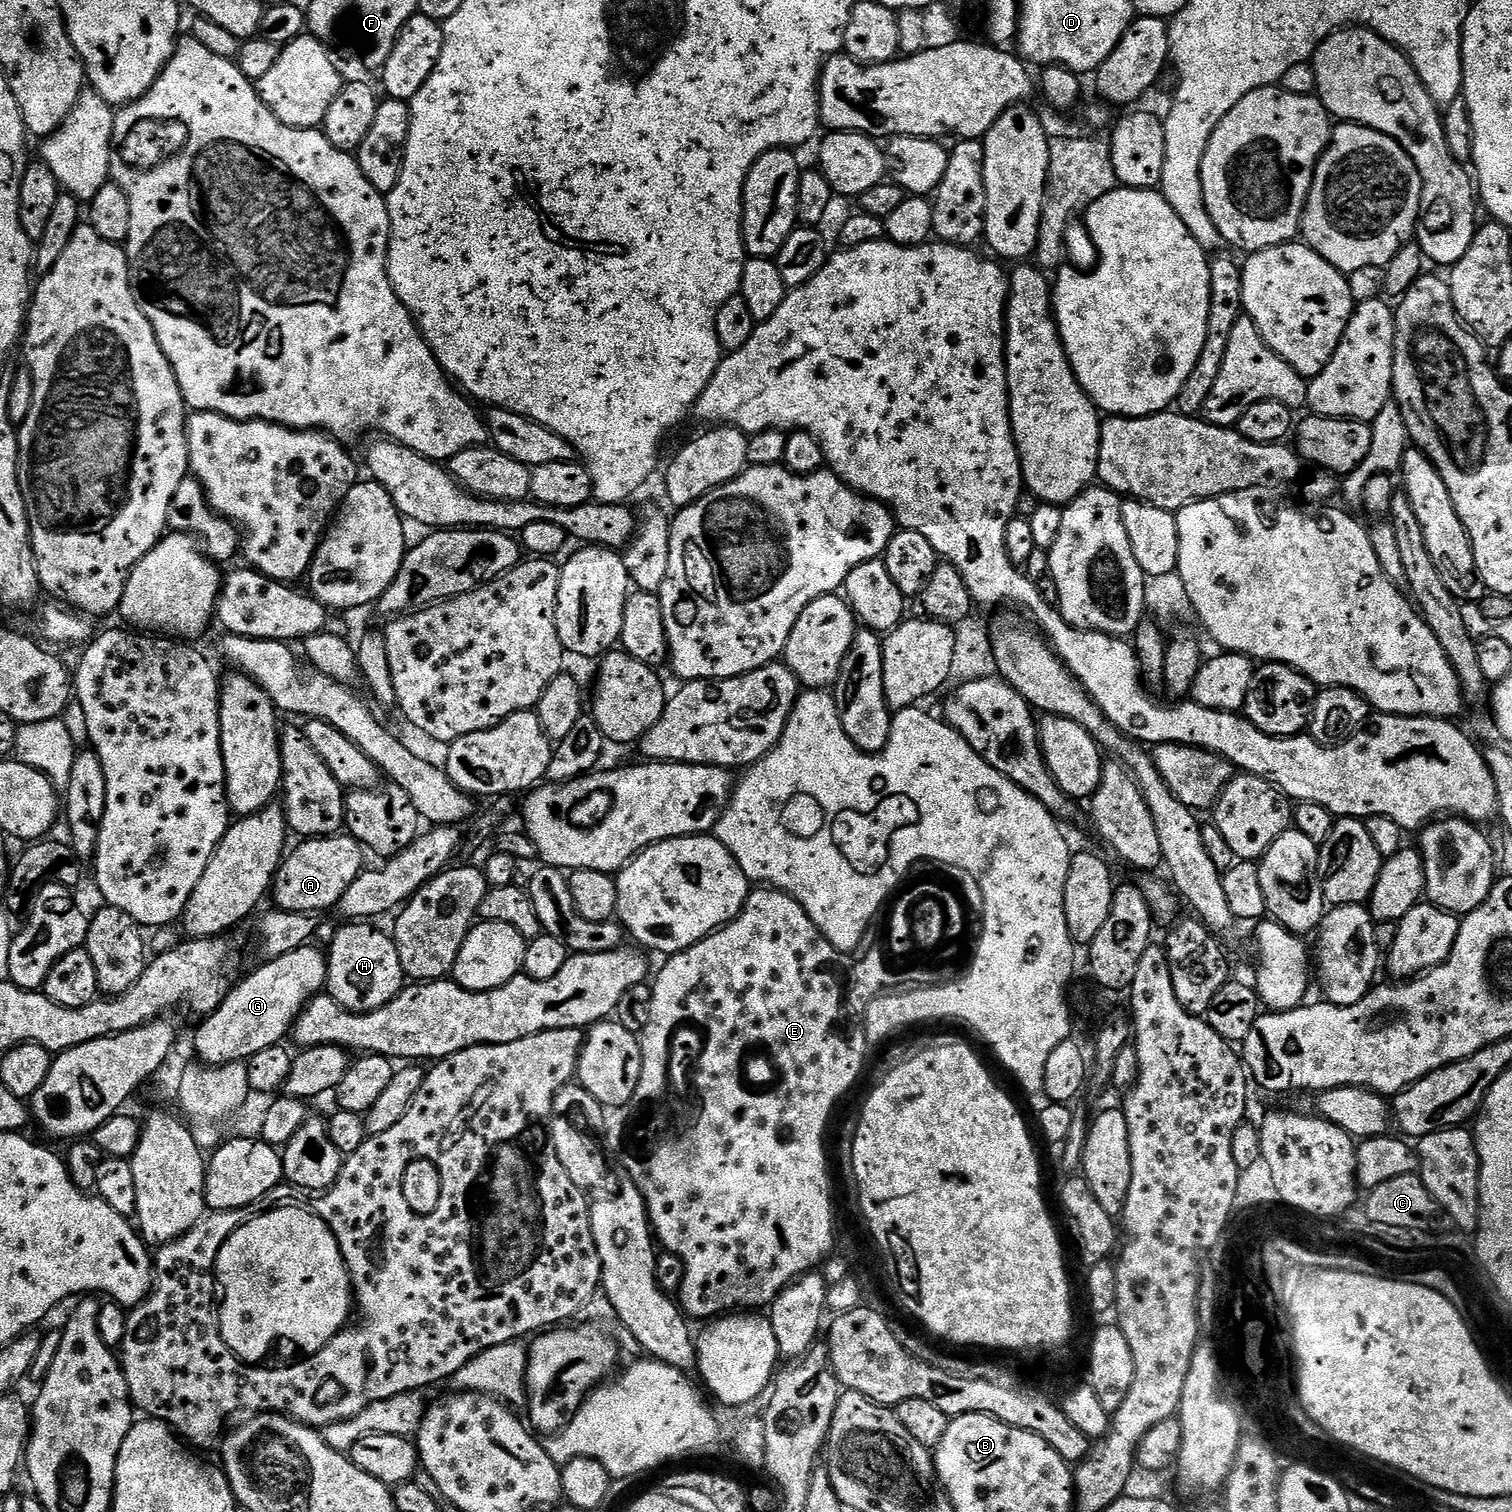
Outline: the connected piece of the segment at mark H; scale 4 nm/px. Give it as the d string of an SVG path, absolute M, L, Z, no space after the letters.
M348 922L336 932L336 937L332 940L332 945L326 948L326 959L328 961L328 982L326 985L327 995L343 1006L348 1012L373 1012L386 1002L390 1002L400 993L400 989L405 987L406 977L402 970L402 962L398 958L396 941L391 935L379 932L368 922Z

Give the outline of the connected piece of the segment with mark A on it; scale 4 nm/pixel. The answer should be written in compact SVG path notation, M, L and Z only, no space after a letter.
M337 834L335 836L318 836L304 838L299 841L296 849L289 851L280 862L280 869L276 872L276 878L272 881L270 889L271 899L276 899L275 907L282 912L306 912L309 914L321 914L329 908L335 909L336 904L346 894L346 886L358 878L358 874L365 871L364 856L366 849L354 839L351 834Z

